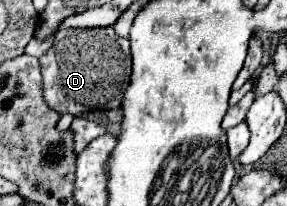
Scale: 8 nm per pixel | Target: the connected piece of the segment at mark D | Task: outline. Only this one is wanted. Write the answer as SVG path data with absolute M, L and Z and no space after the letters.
M68 28L54 34L52 48L40 58L44 76L44 100L60 114L82 114L90 110L120 108L130 84L130 42L108 28Z

